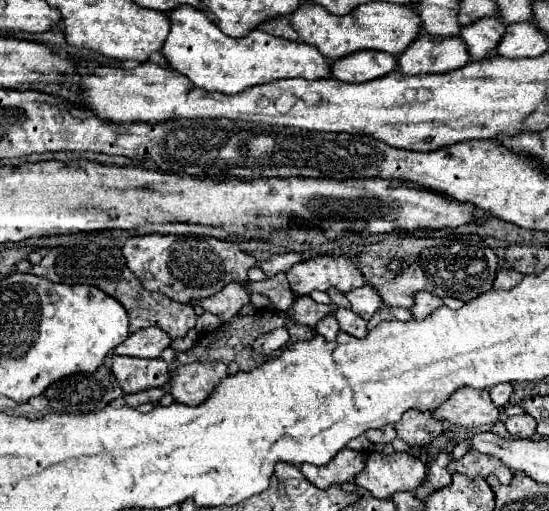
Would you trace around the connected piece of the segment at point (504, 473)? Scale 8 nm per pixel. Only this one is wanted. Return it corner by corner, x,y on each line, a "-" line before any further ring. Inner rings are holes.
471,450
465,456
461,456
457,460
451,460
447,464
447,470
451,474
459,472
459,474
465,474
465,476
471,476
471,478
477,478
477,476
487,478
487,476
495,474
501,484
509,484
511,478
513,478
511,470
505,464
501,464
499,458
483,454
483,452
477,452
477,450

